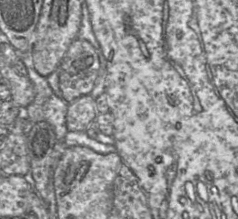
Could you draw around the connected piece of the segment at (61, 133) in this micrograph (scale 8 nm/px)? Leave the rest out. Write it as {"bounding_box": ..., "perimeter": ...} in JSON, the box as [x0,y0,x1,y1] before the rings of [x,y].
{"bounding_box":[18,52,116,170],"perimeter":[[[18,52],[19,58],[23,61],[27,68],[27,75],[34,86],[34,99],[24,108],[24,116],[28,121],[39,122],[45,121],[53,128],[56,143],[54,144],[54,170],[57,162],[62,156],[66,148],[71,146],[84,146],[92,149],[100,154],[116,152],[116,148],[111,144],[98,142],[87,135],[86,132],[70,131],[66,124],[66,113],[68,104],[62,98],[58,97],[47,82],[46,77],[41,76],[35,69],[33,60],[29,52]]]}

